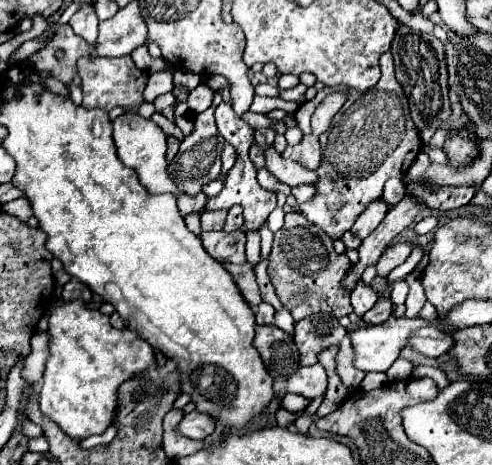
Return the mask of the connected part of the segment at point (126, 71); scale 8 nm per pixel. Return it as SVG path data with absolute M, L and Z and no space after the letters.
M128 55L118 57L118 59L114 59L114 57L80 59L78 75L80 75L82 93L84 93L82 107L86 107L86 109L104 109L104 111L110 111L112 107L134 109L136 105L144 103L142 91L146 87L148 75L144 71L140 71Z

